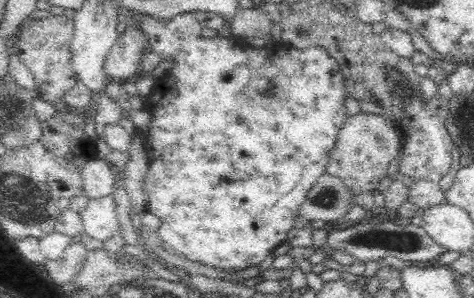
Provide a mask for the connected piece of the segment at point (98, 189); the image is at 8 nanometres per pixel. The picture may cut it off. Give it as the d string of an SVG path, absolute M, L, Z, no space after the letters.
M101 159L86 162L81 171L83 196L96 200L113 194L115 177L110 168Z

